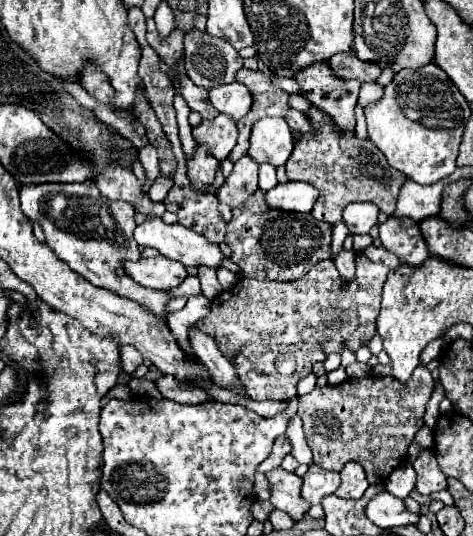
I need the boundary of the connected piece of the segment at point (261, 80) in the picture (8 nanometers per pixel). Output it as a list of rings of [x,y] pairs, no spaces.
[[[242,68],[240,74],[236,74],[236,80],[242,82],[244,86],[248,86],[248,90],[252,92],[254,104],[252,104],[252,110],[238,122],[238,126],[240,126],[238,146],[228,154],[228,160],[232,160],[232,164],[236,164],[242,156],[246,156],[248,140],[250,140],[248,130],[251,130],[256,121],[267,115],[286,118],[286,114],[290,110],[288,94],[284,90],[276,88],[266,74]]]

